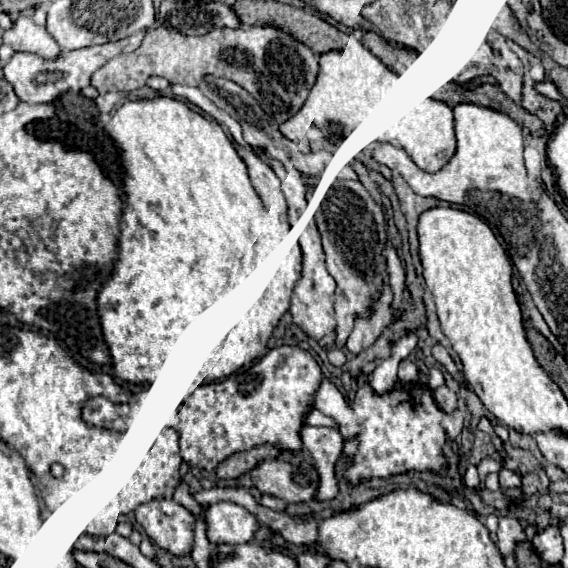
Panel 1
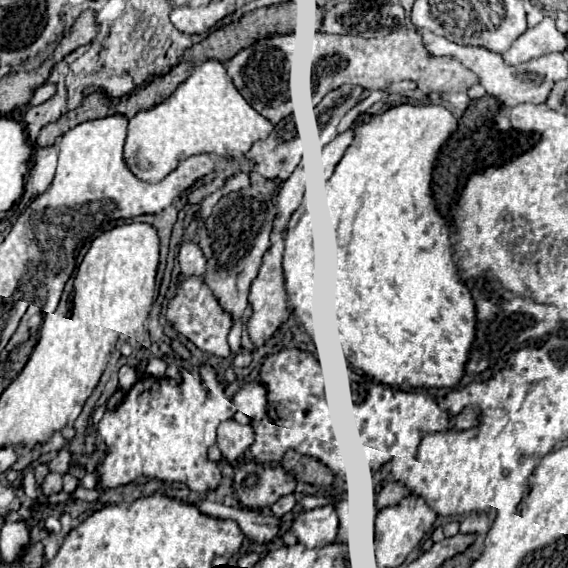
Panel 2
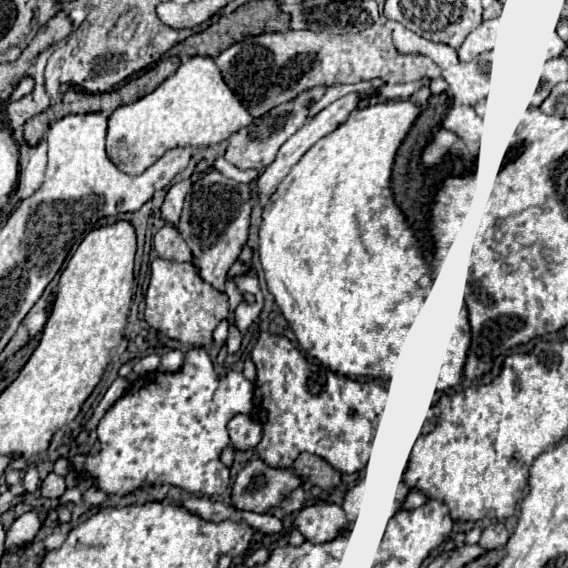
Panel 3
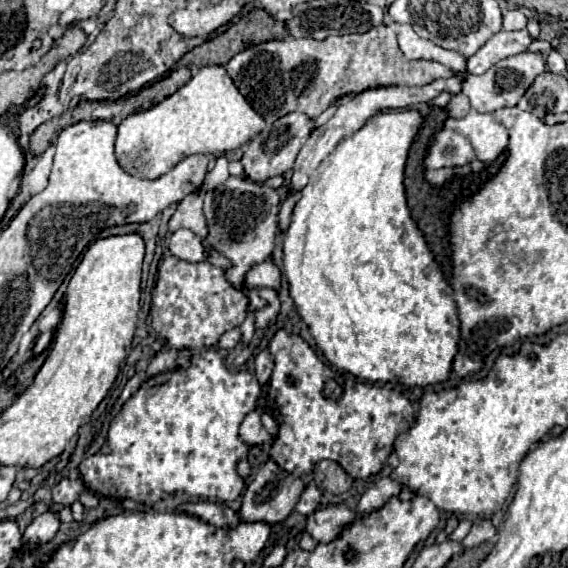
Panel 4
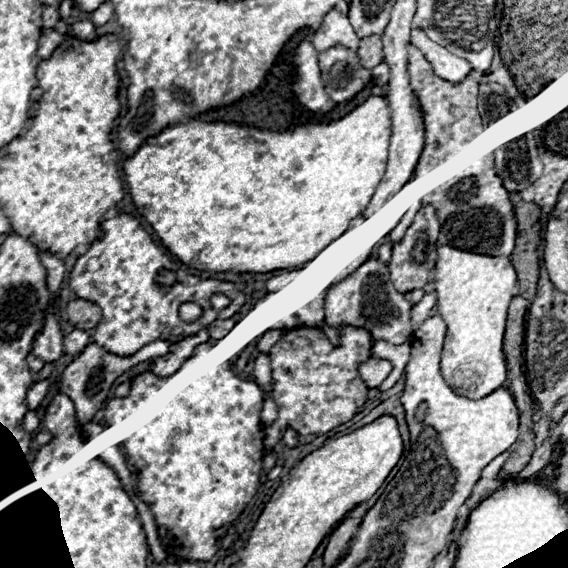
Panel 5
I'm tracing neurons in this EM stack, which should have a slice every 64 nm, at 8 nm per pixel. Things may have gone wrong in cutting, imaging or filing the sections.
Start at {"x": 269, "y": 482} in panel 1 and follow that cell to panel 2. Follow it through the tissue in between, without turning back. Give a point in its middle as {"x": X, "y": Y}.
{"x": 255, "y": 486}

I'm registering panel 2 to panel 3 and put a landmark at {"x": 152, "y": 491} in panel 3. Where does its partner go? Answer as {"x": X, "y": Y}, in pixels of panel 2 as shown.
{"x": 148, "y": 492}

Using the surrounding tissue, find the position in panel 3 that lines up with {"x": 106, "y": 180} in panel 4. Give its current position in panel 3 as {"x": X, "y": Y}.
{"x": 96, "y": 177}

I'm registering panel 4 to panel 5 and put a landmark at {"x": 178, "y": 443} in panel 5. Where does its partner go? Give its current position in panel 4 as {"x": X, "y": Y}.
{"x": 190, "y": 447}

